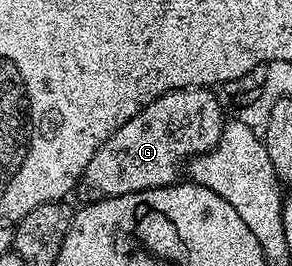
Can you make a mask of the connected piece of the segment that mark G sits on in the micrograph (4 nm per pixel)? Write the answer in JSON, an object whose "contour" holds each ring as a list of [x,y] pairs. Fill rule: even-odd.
{"contour":[[[188,86],[185,90],[172,90],[159,96],[159,100],[140,110],[131,120],[127,120],[127,124],[123,124],[123,128],[115,131],[99,148],[99,152],[91,156],[91,164],[87,164],[85,175],[77,183],[76,193],[82,194],[82,199],[97,202],[101,198],[114,198],[131,192],[172,186],[179,178],[177,169],[185,161],[186,165],[198,154],[205,154],[208,150],[212,150],[221,138],[221,130],[225,127],[227,118],[226,115],[221,115],[222,99],[216,94],[217,99],[213,94],[216,93],[204,86]]]}

